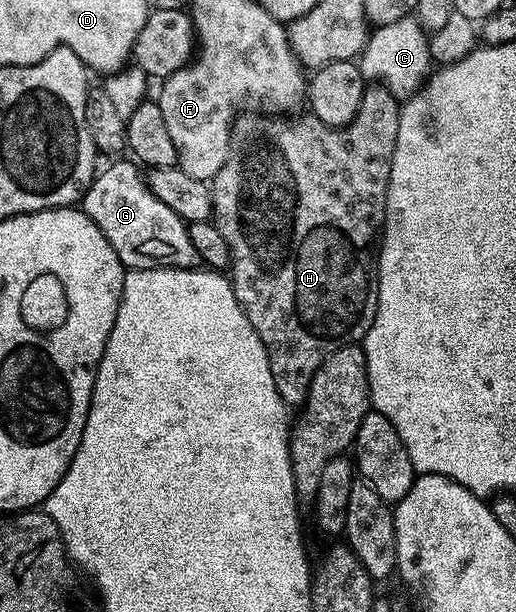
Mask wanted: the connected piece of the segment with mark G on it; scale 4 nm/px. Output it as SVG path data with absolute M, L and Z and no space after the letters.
M115 159L95 175L94 181L82 193L82 211L96 222L100 234L108 238L112 250L116 250L127 269L199 267L200 257L196 246L192 246L187 221L152 194L143 176L143 169L133 159Z

